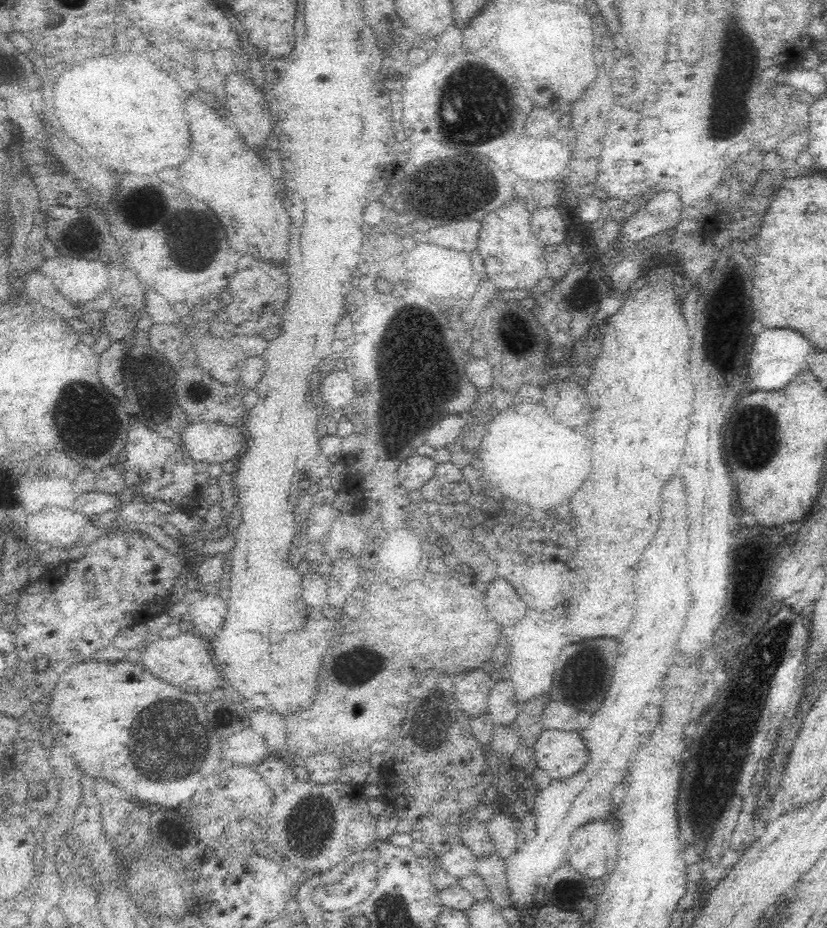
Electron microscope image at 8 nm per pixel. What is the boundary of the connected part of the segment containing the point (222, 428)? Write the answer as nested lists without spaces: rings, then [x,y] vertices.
[[[206,421],[189,424],[183,433],[183,447],[197,461],[207,459],[232,459],[246,448],[244,427],[239,424],[224,425]]]

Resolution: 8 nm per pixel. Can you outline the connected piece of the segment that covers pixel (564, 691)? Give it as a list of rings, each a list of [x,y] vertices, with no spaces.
[[[600,638],[600,640],[590,640],[590,642],[580,642],[580,644],[570,644],[562,650],[558,662],[556,662],[556,678],[554,678],[554,688],[550,692],[550,696],[554,701],[569,704],[576,708],[578,712],[586,710],[588,714],[598,710],[598,706],[602,704],[606,690],[610,686],[612,672],[614,672],[614,664],[616,662],[616,646],[618,640],[616,638]]]

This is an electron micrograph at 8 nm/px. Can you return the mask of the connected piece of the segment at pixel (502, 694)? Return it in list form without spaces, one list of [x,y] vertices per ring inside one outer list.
[[[500,680],[490,692],[485,720],[494,720],[498,724],[512,724],[518,714],[516,692],[510,680]]]

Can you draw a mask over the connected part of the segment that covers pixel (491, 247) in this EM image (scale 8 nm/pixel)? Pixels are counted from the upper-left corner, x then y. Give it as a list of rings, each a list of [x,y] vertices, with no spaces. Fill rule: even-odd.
[[[524,192],[514,197],[511,202],[504,204],[500,207],[500,210],[495,210],[495,214],[498,216],[484,216],[484,220],[488,222],[482,222],[482,230],[480,230],[480,236],[478,236],[478,252],[480,256],[484,258],[484,266],[486,266],[486,272],[488,272],[488,278],[498,286],[498,288],[506,288],[506,290],[518,290],[518,288],[534,288],[536,284],[540,286],[540,289],[545,286],[544,276],[546,276],[546,252],[544,248],[547,248],[545,244],[540,244],[536,240],[536,236],[530,229],[530,214],[532,211],[532,198],[528,193]]]

